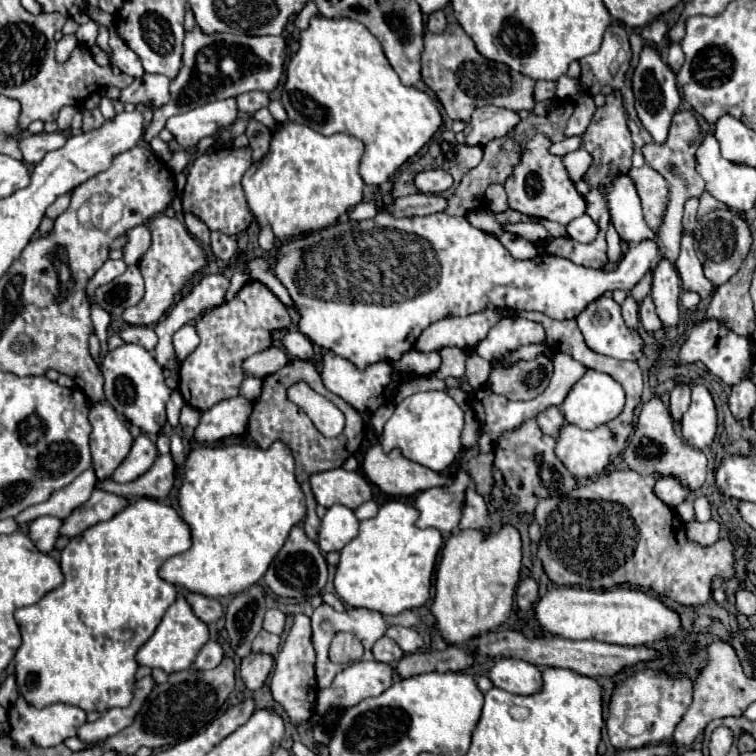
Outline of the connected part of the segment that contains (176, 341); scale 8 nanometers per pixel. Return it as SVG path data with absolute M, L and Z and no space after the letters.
M185 324L181 326L175 336L173 336L173 346L175 346L175 354L177 354L177 360L183 362L197 346L199 346L199 334L195 330L193 324Z

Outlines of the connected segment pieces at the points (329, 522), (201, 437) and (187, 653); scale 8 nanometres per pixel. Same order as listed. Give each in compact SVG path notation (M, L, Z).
M335 504L327 510L327 514L321 518L321 528L319 528L319 548L323 552L331 550L341 550L351 538L357 536L359 520L355 518L353 510L347 506Z
M243 396L227 398L201 412L201 420L195 428L195 440L201 444L217 442L225 436L245 434L247 428L247 412L251 412L251 402L243 400Z
M179 596L165 612L161 624L157 626L155 634L139 648L135 660L139 666L149 666L149 668L161 668L163 672L171 674L171 672L179 672L179 670L187 670L191 668L195 656L199 654L201 646L209 640L209 630L207 624L201 622L191 606L187 604L187 600L183 596Z

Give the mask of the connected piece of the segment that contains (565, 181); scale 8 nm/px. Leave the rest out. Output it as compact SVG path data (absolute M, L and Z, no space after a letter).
M537 134L523 150L523 160L519 166L515 166L515 172L507 178L505 190L509 196L511 210L517 210L517 212L533 216L533 218L555 220L565 226L573 218L585 214L585 200L583 200L583 196L577 194L573 182L567 176L567 170L563 168L561 158L551 156L547 152L549 146L551 146L551 142L543 134Z

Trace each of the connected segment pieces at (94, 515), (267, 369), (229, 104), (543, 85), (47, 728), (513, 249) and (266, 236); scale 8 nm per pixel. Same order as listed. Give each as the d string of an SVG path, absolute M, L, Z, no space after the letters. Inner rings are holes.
M95 490L91 494L91 498L77 506L61 524L59 528L59 536L65 538L73 538L79 532L83 532L83 528L89 528L93 524L97 524L99 520L109 520L111 516L115 516L115 512L123 510L127 506L127 500L109 492L99 492Z
M267 348L259 354L253 354L253 356L245 358L241 368L247 376L263 378L263 376L269 376L271 372L275 372L275 368L281 368L283 364L287 364L287 360L289 360L289 356L283 350Z
M225 98L225 100L217 100L211 104L193 108L185 114L171 116L165 128L175 136L177 144L187 150L197 146L201 138L217 134L223 126L221 122L235 122L237 116L239 112L237 112L235 98Z
M539 80L535 84L535 92L533 92L535 102L545 102L545 100L553 100L555 98L555 82L547 82L547 80Z
M21 694L17 698L17 702L13 704L13 708L9 710L11 738L19 744L19 748L29 748L31 744L39 744L41 748L57 746L65 738L75 736L75 732L79 730L81 724L85 724L85 720L87 720L87 712L81 710L81 708L77 708L77 706L53 704L53 706L47 706L47 708L35 708Z
M501 234L499 236L499 242L509 250L509 254L515 258L515 260L531 260L537 256L537 248L533 242L517 236L517 234Z
M267 224L261 226L261 230L259 230L259 246L263 250L271 250L275 246L275 234L273 234L271 226L267 226Z

